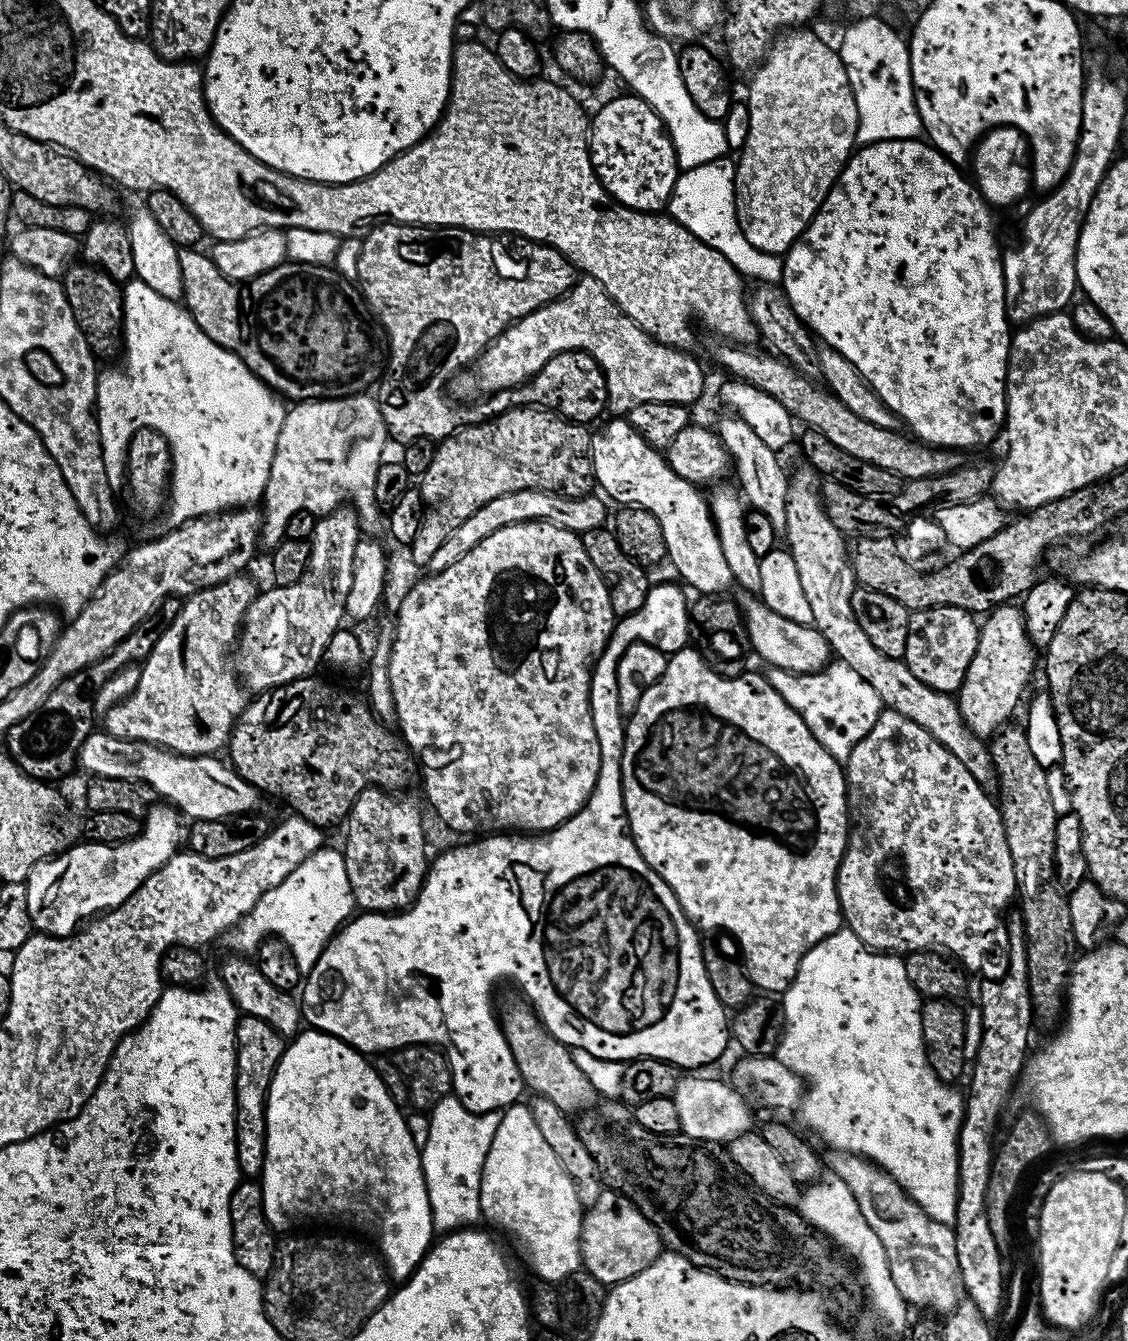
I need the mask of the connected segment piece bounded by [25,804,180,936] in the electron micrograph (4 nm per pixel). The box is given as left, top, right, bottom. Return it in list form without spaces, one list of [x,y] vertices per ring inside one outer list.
[[[160,805],[147,809],[140,831],[130,840],[114,845],[85,841],[55,858],[36,861],[25,881],[31,925],[45,935],[70,936],[85,920],[125,904],[148,875],[178,850],[179,815],[171,805]]]

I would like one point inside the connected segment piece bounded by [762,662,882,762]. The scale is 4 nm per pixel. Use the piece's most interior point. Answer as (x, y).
(839, 707)

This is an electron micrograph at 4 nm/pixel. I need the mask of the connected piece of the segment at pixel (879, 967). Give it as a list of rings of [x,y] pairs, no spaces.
[[[847,926],[841,927],[839,932],[835,932],[833,936],[827,936],[822,942],[815,944],[805,956],[798,966],[796,977],[792,980],[792,985],[782,993],[782,1007],[784,1009],[784,1034],[780,1037],[780,1044],[776,1047],[775,1057],[782,1062],[782,1066],[786,1066],[790,1071],[796,1073],[797,1076],[806,1081],[807,1088],[802,1096],[802,1103],[798,1109],[799,1115],[804,1115],[804,1120],[825,1140],[828,1144],[833,1144],[836,1147],[835,1151],[840,1154],[851,1154],[853,1156],[863,1156],[865,1160],[871,1160],[872,1163],[877,1164],[880,1160],[880,1144],[884,1142],[884,1152],[950,1152],[950,1146],[960,1146],[960,1123],[964,1120],[964,1106],[966,1103],[965,1097],[959,1096],[955,1092],[955,1087],[949,1086],[945,1081],[939,1080],[934,1074],[934,1070],[928,1065],[928,1056],[924,1053],[924,1040],[921,1037],[920,1014],[922,1007],[922,997],[911,984],[908,983],[908,975],[906,974],[906,966],[904,960],[896,954],[885,954],[882,952],[874,952],[871,948],[866,947],[863,942],[853,934]]]

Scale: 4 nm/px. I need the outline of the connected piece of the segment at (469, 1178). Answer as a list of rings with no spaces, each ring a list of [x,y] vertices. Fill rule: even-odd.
[[[449,1094],[430,1109],[432,1121],[428,1137],[422,1140],[420,1161],[424,1167],[422,1188],[428,1191],[427,1211],[432,1213],[432,1229],[438,1234],[450,1234],[480,1220],[480,1179],[501,1113],[471,1112],[459,1096]]]

